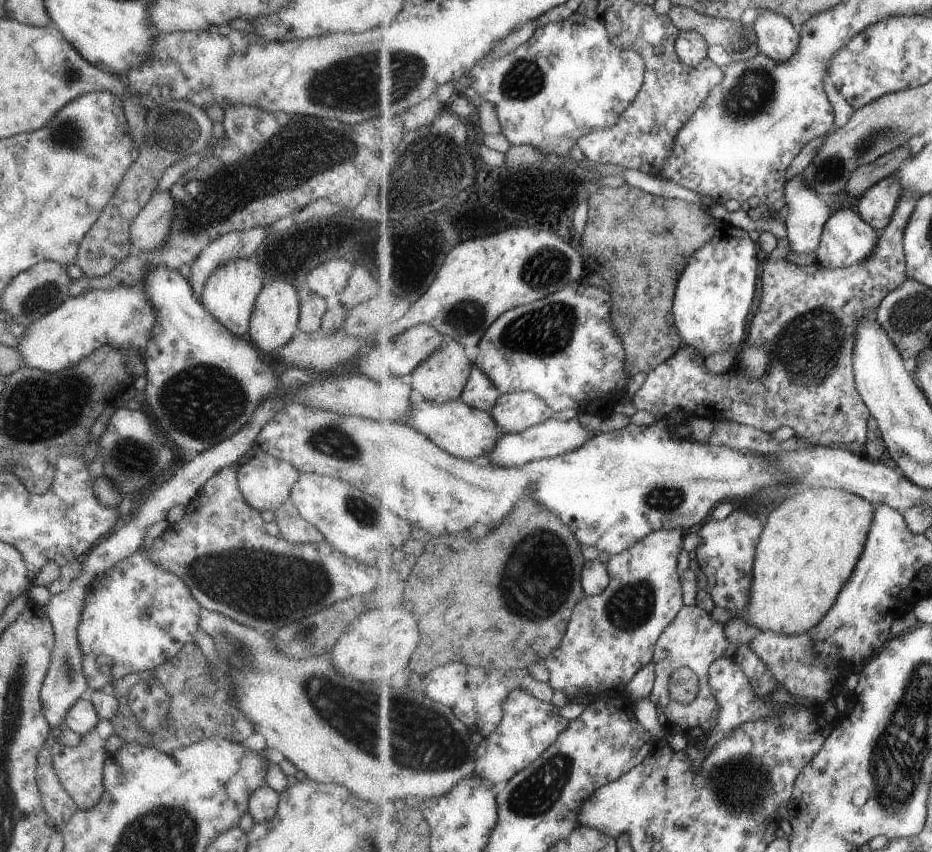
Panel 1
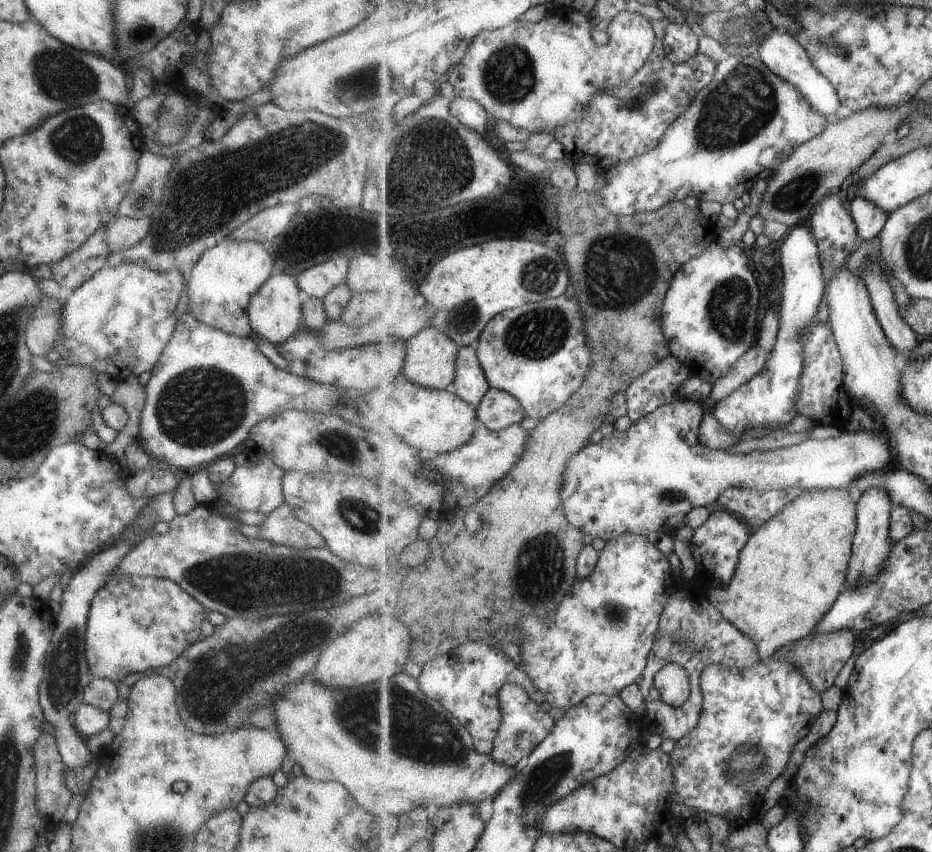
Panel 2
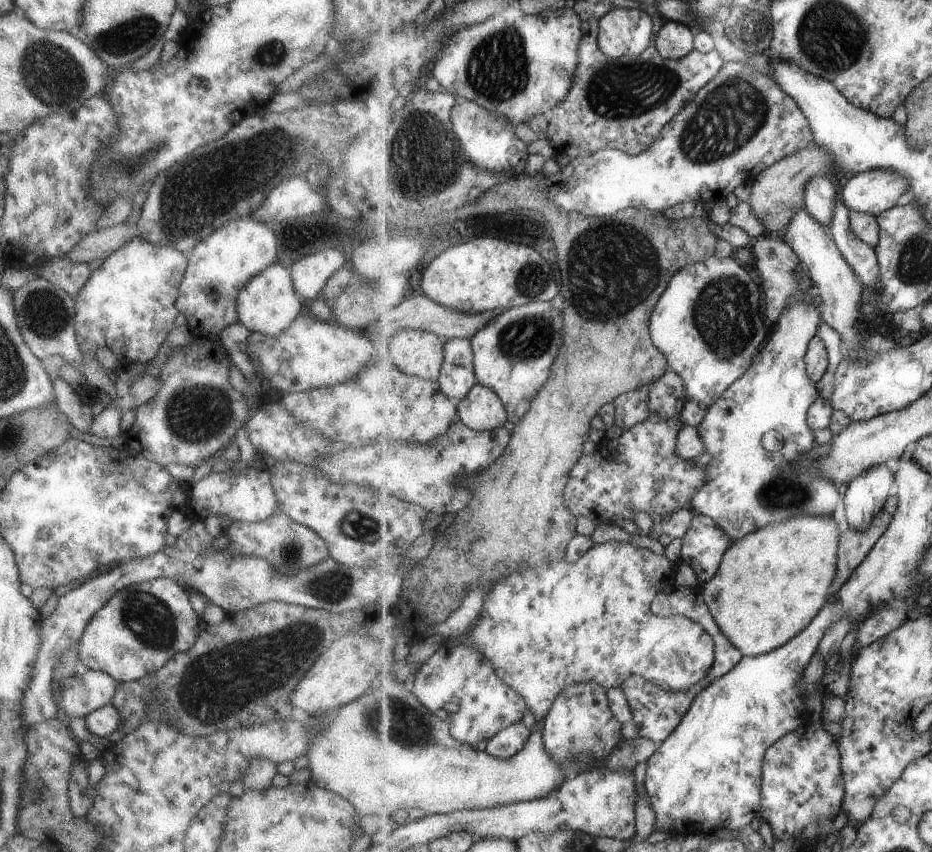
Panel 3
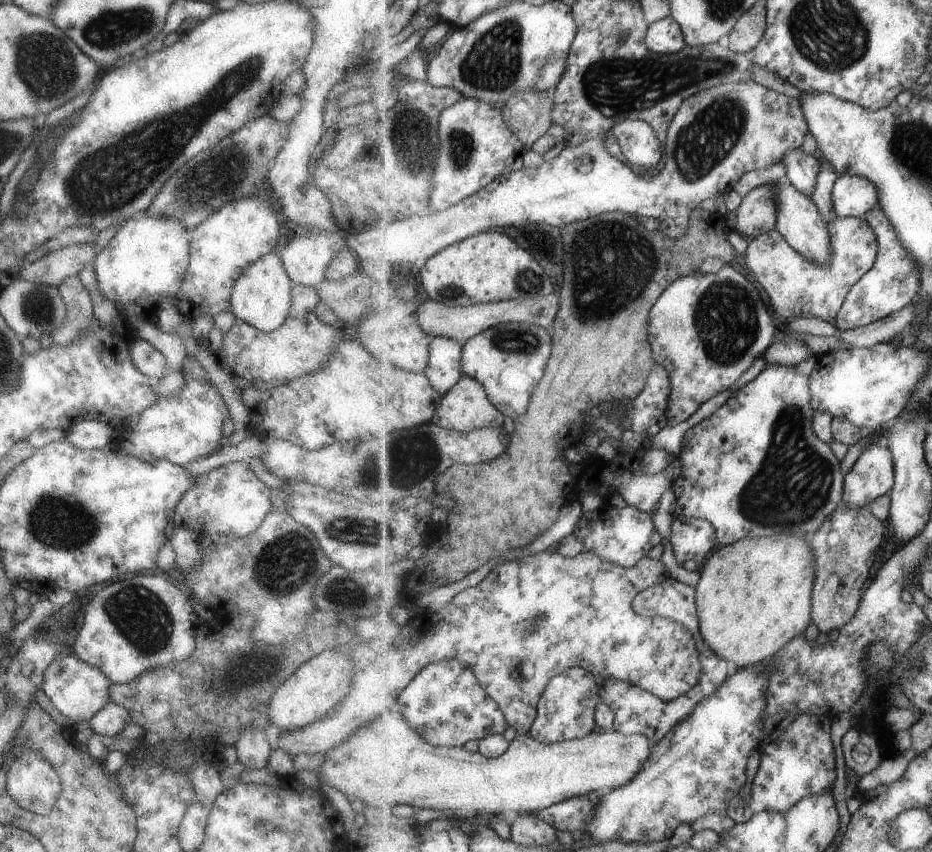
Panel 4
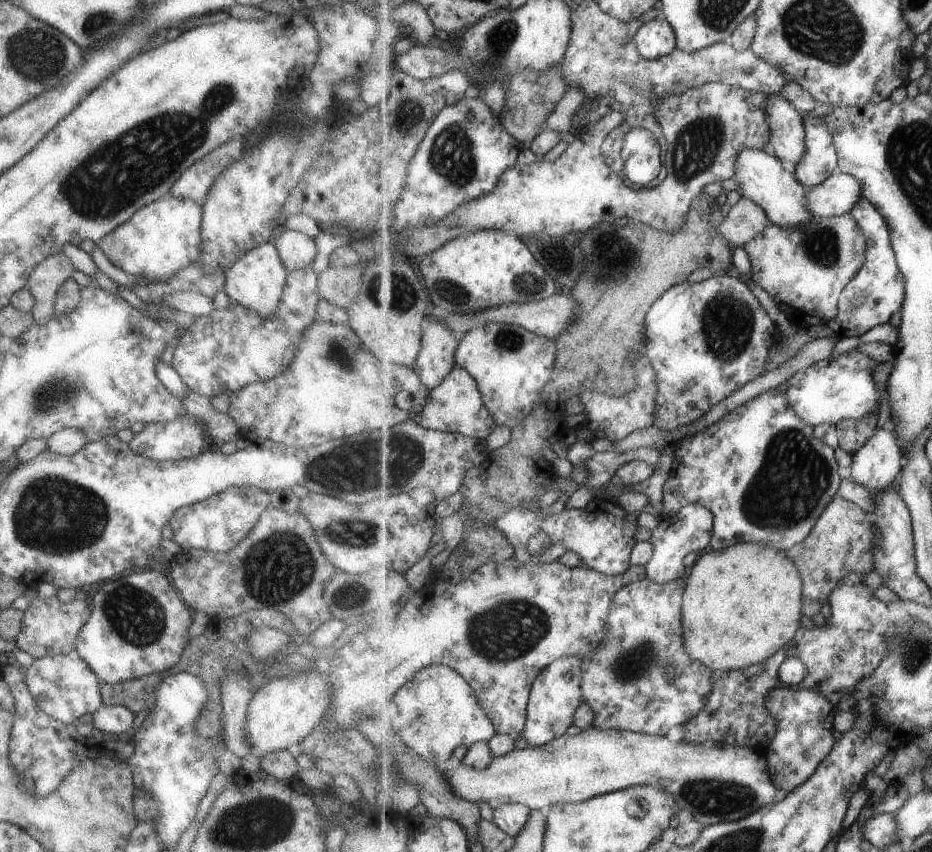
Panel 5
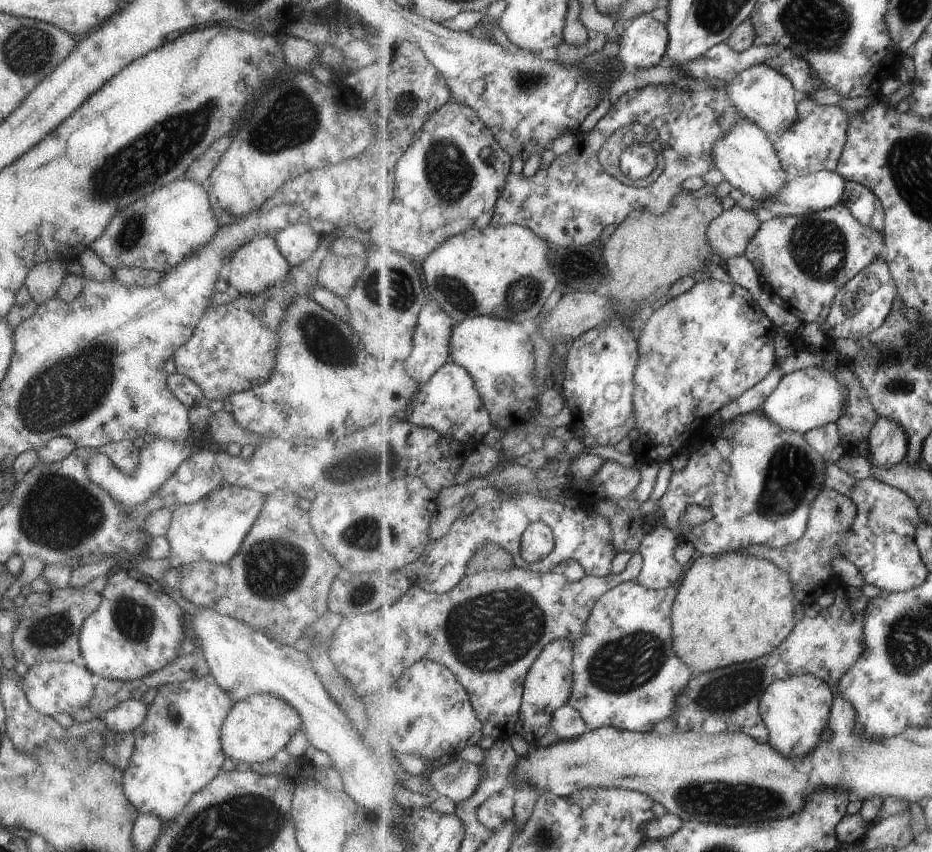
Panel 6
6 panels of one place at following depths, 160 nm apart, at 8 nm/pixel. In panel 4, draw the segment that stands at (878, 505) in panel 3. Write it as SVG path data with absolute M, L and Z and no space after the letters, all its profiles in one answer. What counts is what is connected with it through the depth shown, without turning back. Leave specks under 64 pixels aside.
M882 441L867 446L844 476L845 504L864 508L888 495L896 483L893 452Z

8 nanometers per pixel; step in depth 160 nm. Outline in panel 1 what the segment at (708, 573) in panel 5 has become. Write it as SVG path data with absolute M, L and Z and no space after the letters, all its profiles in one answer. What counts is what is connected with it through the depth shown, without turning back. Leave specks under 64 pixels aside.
M818 488L786 495L786 500L769 513L758 544L750 607L745 615L737 615L714 606L710 612L715 622L726 624L731 619L747 619L763 631L800 635L815 628L832 610L845 584L860 563L871 530L876 508L864 496L843 489Z

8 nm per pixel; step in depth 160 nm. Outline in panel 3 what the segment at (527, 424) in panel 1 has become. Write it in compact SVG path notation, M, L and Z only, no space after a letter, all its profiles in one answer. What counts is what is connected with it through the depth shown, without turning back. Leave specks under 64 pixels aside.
M475 384L457 404L457 421L477 432L502 428L509 421L504 401L491 388Z

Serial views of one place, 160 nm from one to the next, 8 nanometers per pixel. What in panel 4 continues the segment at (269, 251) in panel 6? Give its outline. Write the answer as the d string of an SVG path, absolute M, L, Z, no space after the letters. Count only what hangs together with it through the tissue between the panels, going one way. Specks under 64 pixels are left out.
M275 251L259 256L257 260L249 262L237 278L233 280L229 292L229 311L238 320L245 320L246 324L253 326L257 331L270 332L283 324L288 316L292 283L285 276L283 266Z

